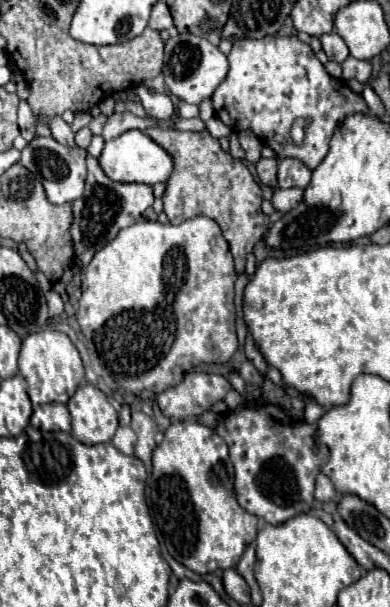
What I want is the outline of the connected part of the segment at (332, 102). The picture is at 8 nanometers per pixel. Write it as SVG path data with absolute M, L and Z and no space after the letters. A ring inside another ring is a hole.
M296 36L234 40L228 62L230 72L212 94L216 116L230 130L250 130L280 158L296 158L310 170L314 170L328 154L332 132L340 120L350 114L370 114L362 96L352 92L344 82L332 78L312 48ZM298 118L308 118L310 122L304 128L304 140L294 144L290 128Z

